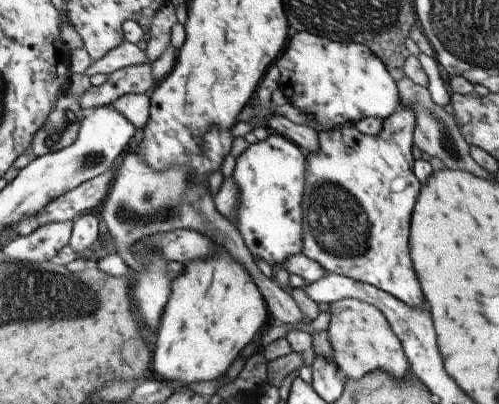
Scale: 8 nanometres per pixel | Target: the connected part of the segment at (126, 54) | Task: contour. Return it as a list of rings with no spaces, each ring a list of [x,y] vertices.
[[[123,39],[120,46],[108,50],[100,60],[91,61],[90,67],[86,69],[84,74],[87,77],[95,74],[108,75],[120,68],[148,63],[150,63],[150,60],[146,58],[142,44],[130,43]]]

